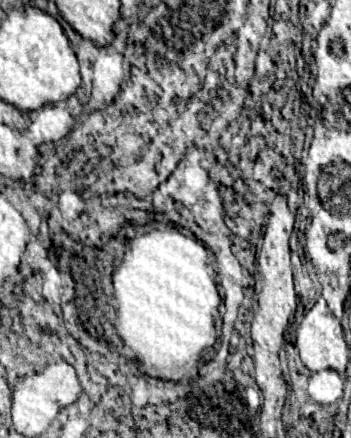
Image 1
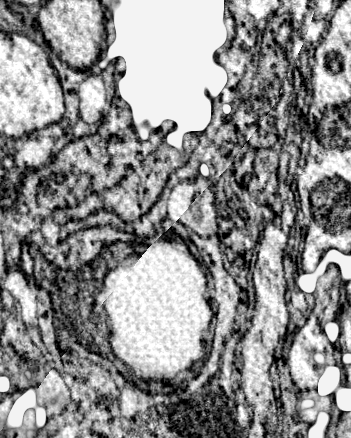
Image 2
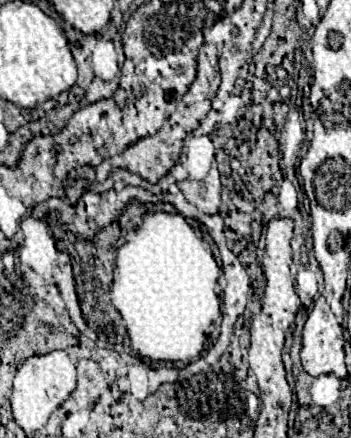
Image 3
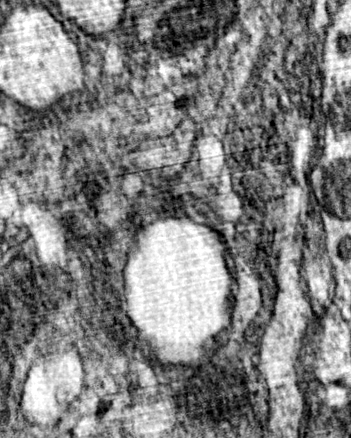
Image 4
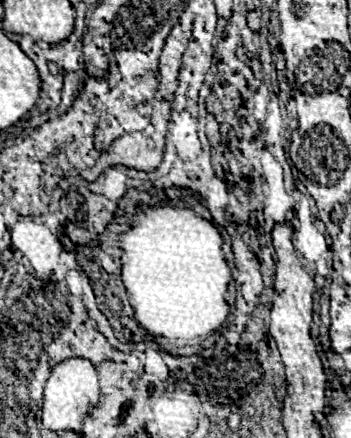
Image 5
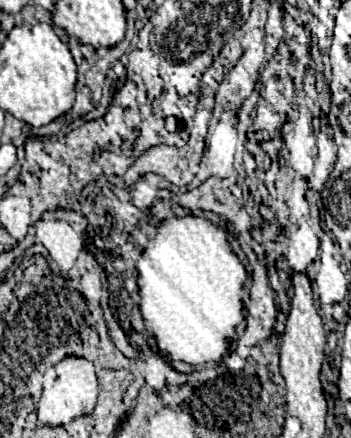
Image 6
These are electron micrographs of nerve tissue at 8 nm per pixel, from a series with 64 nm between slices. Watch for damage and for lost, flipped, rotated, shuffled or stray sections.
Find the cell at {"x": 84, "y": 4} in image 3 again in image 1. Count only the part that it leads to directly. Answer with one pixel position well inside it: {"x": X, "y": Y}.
{"x": 88, "y": 0}

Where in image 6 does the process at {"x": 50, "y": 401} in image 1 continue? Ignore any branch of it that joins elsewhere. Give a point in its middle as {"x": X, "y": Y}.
{"x": 75, "y": 395}

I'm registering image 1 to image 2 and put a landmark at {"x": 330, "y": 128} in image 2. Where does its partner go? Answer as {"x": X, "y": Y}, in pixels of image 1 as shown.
{"x": 333, "y": 110}

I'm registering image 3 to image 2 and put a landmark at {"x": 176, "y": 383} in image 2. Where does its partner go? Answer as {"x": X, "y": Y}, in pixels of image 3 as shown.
{"x": 186, "y": 369}

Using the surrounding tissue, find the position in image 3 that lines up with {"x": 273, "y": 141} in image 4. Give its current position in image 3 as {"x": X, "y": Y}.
{"x": 262, "y": 134}

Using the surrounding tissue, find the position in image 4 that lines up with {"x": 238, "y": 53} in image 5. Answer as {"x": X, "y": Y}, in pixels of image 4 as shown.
{"x": 278, "y": 73}

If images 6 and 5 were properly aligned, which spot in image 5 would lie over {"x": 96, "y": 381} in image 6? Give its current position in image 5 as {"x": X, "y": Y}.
{"x": 94, "y": 370}

